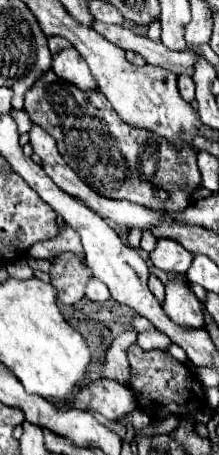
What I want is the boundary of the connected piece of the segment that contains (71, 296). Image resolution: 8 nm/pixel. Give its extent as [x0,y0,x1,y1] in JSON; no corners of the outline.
[50,252,92,304]

